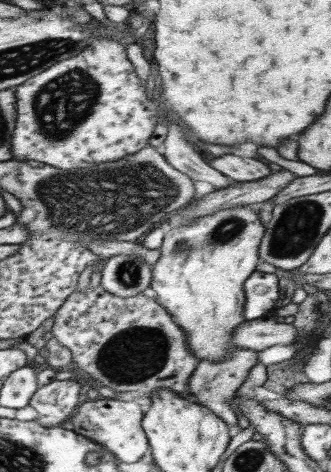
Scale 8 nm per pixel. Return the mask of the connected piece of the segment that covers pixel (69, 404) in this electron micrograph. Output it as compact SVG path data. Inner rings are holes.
M75 377L68 380L53 380L31 395L27 405L35 410L36 420L49 428L67 421L78 407L79 389Z

